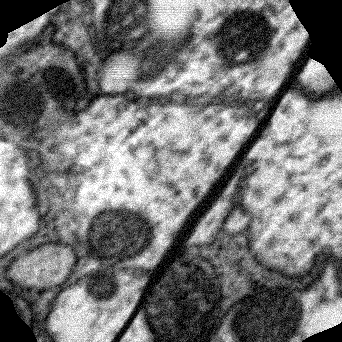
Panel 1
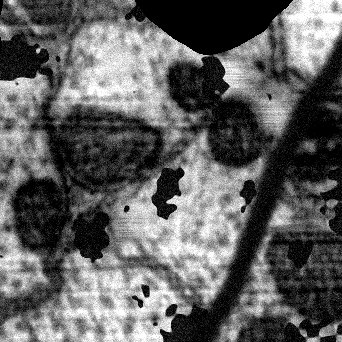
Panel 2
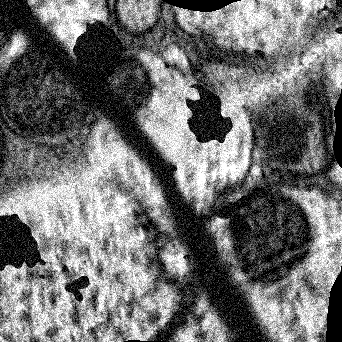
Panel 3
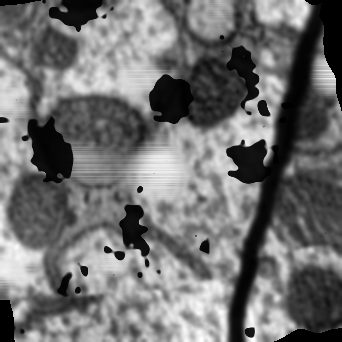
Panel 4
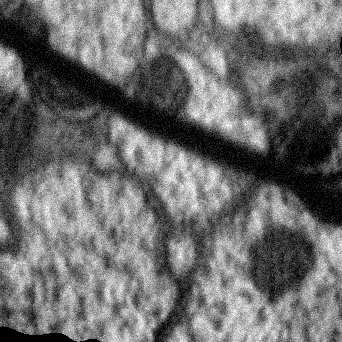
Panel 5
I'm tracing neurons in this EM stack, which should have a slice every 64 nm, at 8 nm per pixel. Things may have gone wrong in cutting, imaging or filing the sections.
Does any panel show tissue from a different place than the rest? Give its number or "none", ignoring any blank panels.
none

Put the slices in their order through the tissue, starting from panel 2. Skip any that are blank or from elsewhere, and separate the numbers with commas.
2, 1, 4, 5, 3

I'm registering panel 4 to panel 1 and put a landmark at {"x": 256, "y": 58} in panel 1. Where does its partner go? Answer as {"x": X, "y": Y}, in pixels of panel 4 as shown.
{"x": 296, "y": 308}

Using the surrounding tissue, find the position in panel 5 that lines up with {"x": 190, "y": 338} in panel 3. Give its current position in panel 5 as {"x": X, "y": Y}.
{"x": 184, "y": 336}

